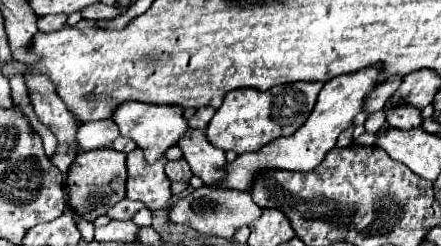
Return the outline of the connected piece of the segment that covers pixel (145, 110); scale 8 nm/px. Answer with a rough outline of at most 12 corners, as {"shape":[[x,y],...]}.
{"shape":[[121,103],[119,133],[157,161],[185,135],[177,105]]}

